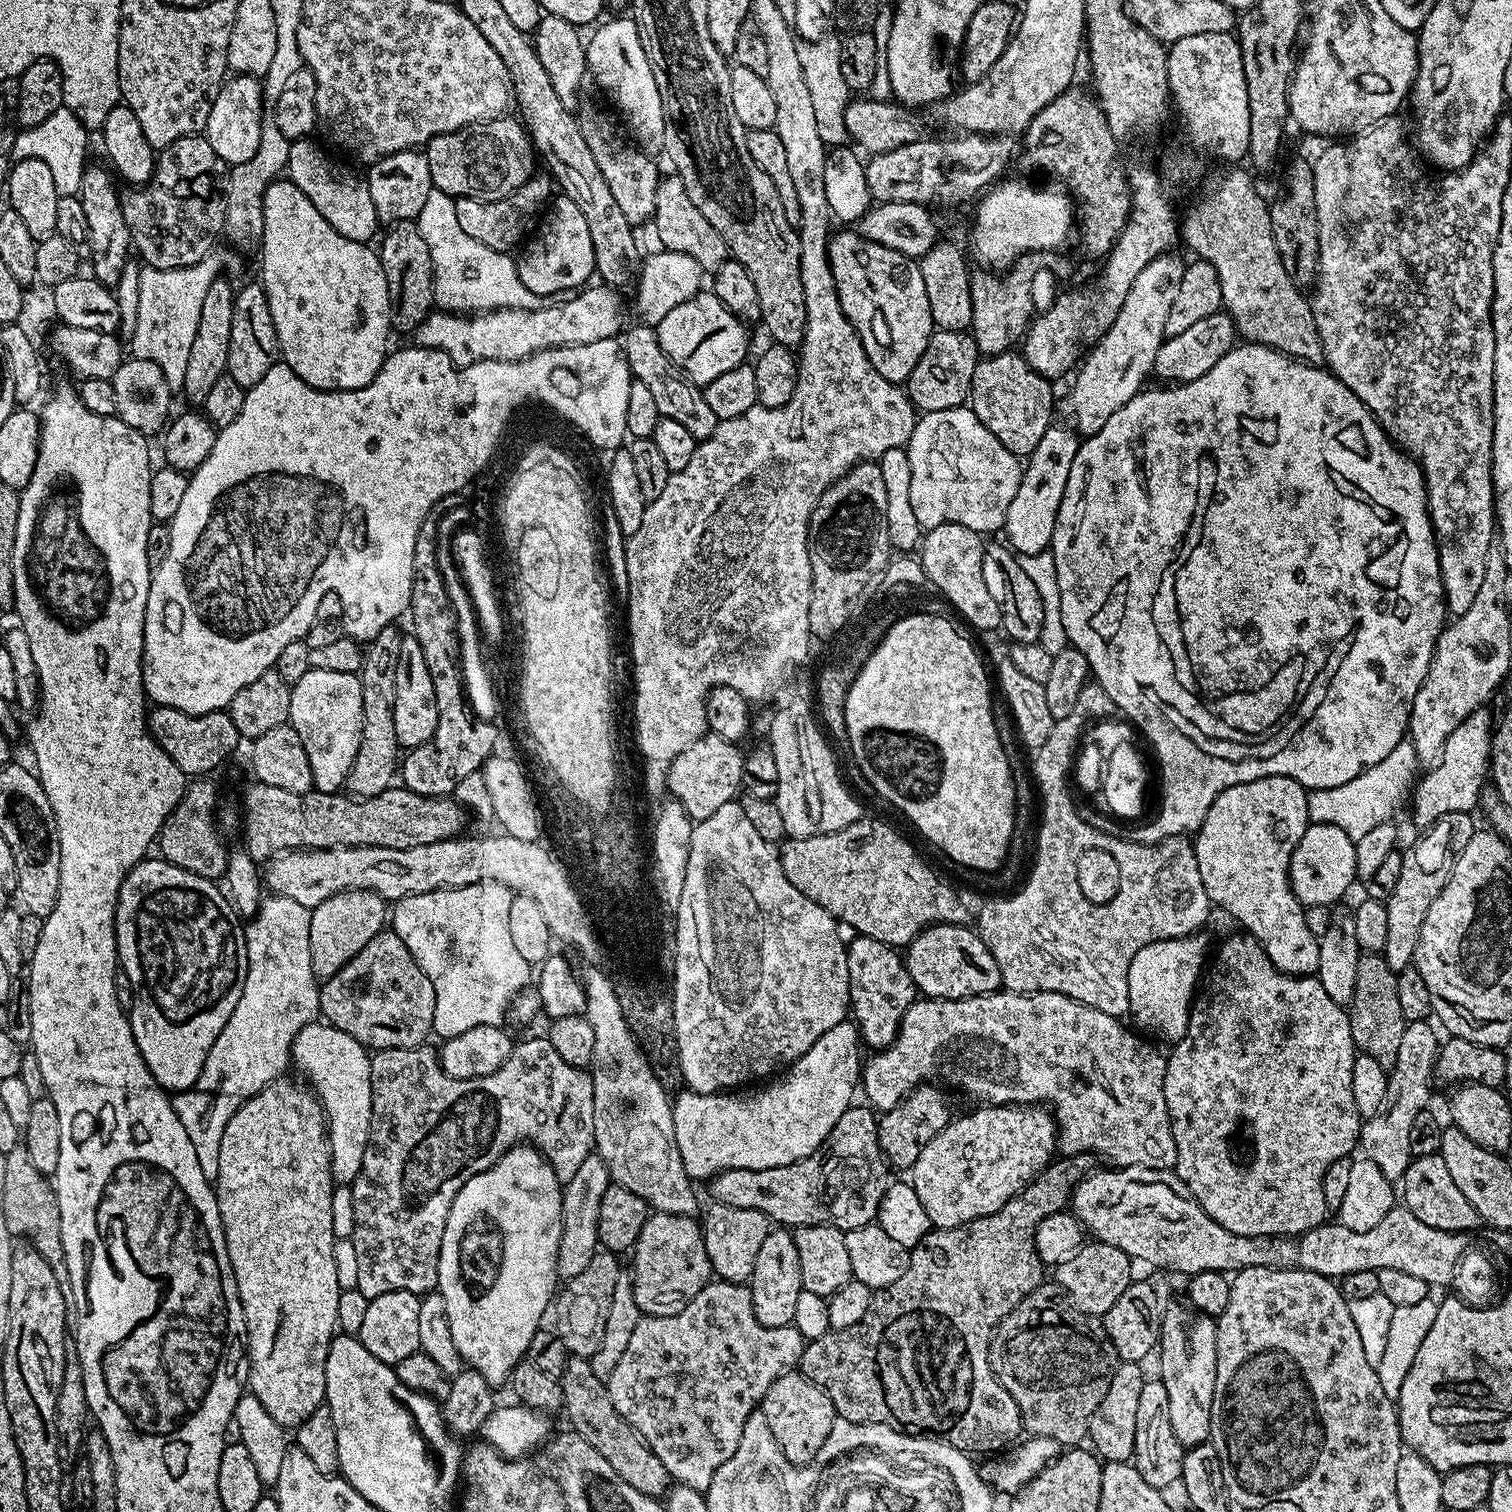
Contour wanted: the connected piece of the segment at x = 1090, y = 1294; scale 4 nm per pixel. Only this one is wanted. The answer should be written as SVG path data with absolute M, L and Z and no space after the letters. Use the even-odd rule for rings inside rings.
M1088 1242L1078 1250L1078 1254L1074 1254L1074 1258L1070 1258L1070 1262L1055 1265L1054 1280L1063 1288L1072 1304L1078 1306L1078 1310L1102 1318L1106 1310L1110 1310L1110 1306L1118 1302L1119 1296L1126 1291L1126 1286L1132 1284L1134 1279L1132 1267L1134 1267L1132 1257L1126 1255L1118 1246Z

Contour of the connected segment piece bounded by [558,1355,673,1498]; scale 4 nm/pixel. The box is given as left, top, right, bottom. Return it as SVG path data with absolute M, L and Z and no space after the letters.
M569 1355L566 1370L558 1378L564 1395L563 1411L568 1412L571 1431L577 1432L606 1462L617 1472L622 1482L634 1486L638 1494L646 1494L653 1498L660 1498L669 1491L673 1483L672 1475L662 1466L662 1458L650 1450L648 1443L614 1410L614 1402L610 1402L610 1390L607 1383L594 1374L591 1359L583 1356Z

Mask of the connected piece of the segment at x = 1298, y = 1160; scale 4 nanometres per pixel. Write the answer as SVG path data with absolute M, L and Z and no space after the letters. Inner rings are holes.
M1236 930L1233 936L1228 936L1220 944L1220 949L1216 952L1216 961L1207 969L1206 975L1202 980L1202 987L1199 989L1198 995L1192 1002L1192 1013L1188 1019L1188 1029L1182 1039L1175 1041L1173 1052L1168 1056L1168 1065L1166 1066L1166 1082L1164 1083L1164 1093L1166 1094L1166 1110L1172 1119L1172 1133L1174 1134L1174 1146L1176 1147L1176 1177L1181 1180L1188 1188L1188 1193L1192 1195L1193 1200L1199 1202L1202 1210L1206 1210L1206 1214L1210 1214L1210 1218L1214 1218L1214 1222L1218 1222L1218 1226L1222 1226L1226 1230L1230 1230L1239 1236L1271 1236L1273 1238L1299 1238L1304 1233L1310 1231L1311 1228L1317 1228L1320 1224L1325 1223L1326 1217L1330 1210L1326 1206L1326 1198L1324 1197L1324 1175L1326 1170L1334 1162L1351 1157L1353 1155L1352 1147L1357 1147L1360 1138L1360 1129L1362 1121L1358 1114L1358 1106L1354 1106L1354 1090L1350 1090L1350 1070L1354 1070L1354 1058L1358 1055L1354 1038L1351 1037L1351 1024L1348 1021L1349 1013L1346 1011L1345 1005L1334 1002L1334 998L1330 998L1330 994L1326 994L1322 982L1316 976L1287 976L1285 972L1279 972L1274 966L1274 962L1270 962L1270 958L1266 954L1266 950L1261 946L1253 936L1248 935L1243 930Z

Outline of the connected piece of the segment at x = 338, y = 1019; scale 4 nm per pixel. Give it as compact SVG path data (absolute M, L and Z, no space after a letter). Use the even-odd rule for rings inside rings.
M385 930L370 938L346 966L319 985L320 1016L350 1034L363 1048L418 1048L432 1032L434 986L398 934Z

